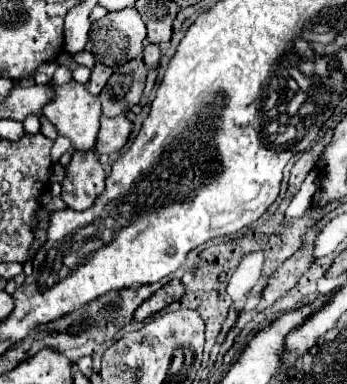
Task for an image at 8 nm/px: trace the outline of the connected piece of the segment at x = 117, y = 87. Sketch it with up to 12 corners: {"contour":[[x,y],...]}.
{"contour":[[140,58],[114,68],[100,92],[106,118],[140,102],[148,66]]}

